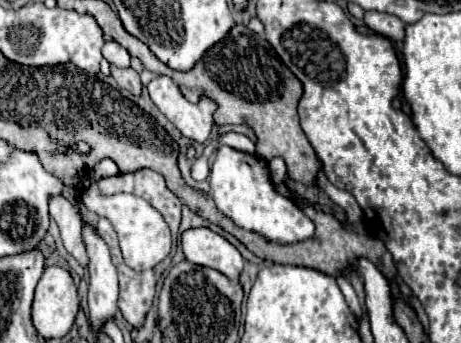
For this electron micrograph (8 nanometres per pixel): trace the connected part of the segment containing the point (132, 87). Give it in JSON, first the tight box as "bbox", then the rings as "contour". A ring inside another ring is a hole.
{"bbox":[110,65,142,93],"contour":[[[110,65],[110,73],[112,73],[112,77],[118,81],[118,85],[120,87],[124,87],[124,89],[128,89],[130,93],[140,93],[140,87],[142,87],[142,83],[140,83],[140,77],[138,77],[138,73],[134,71],[134,69],[120,69],[120,67],[116,67],[116,65]]]}

